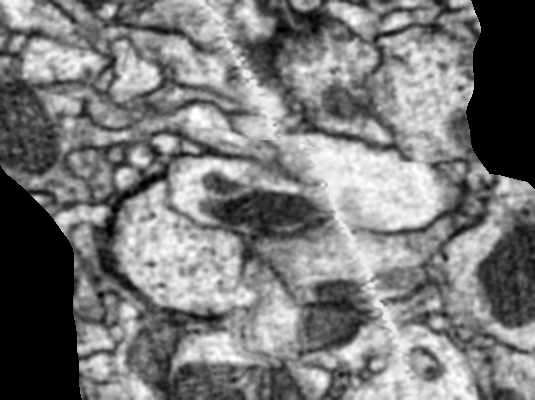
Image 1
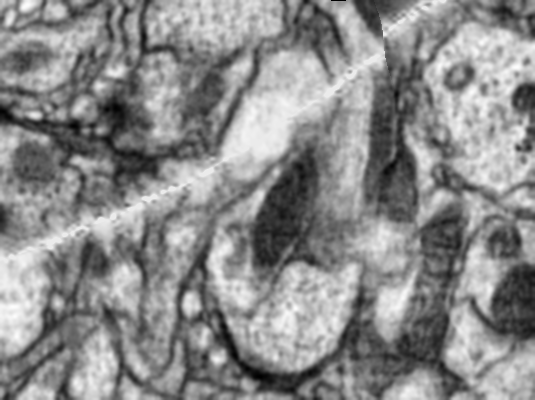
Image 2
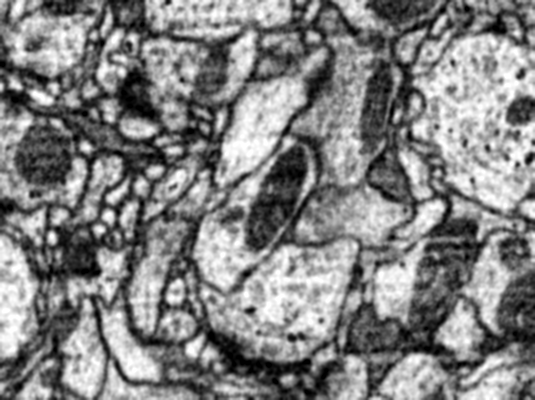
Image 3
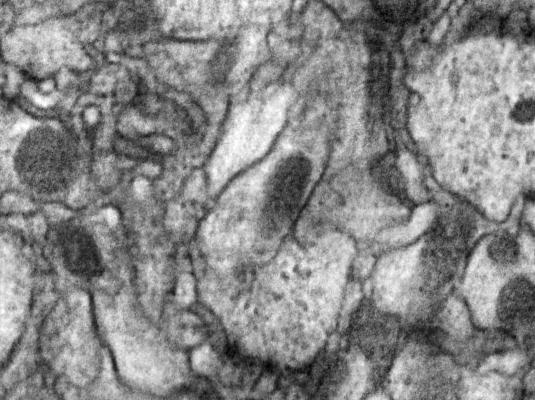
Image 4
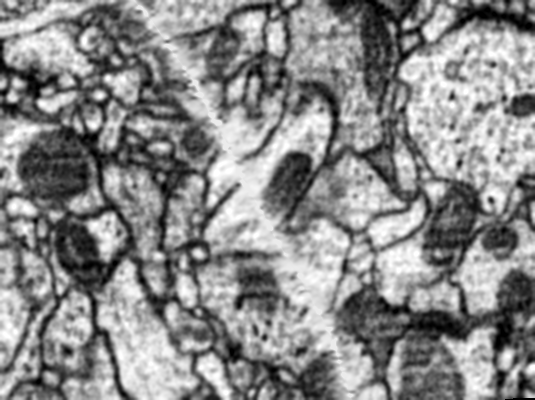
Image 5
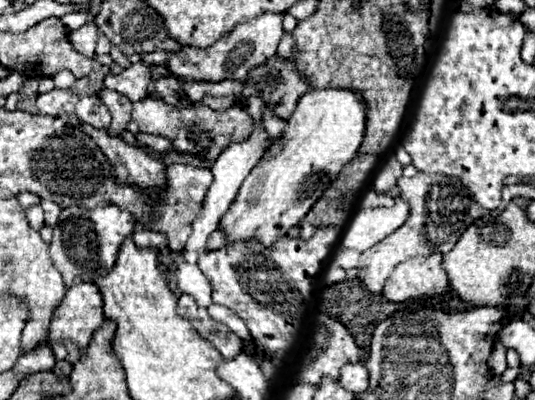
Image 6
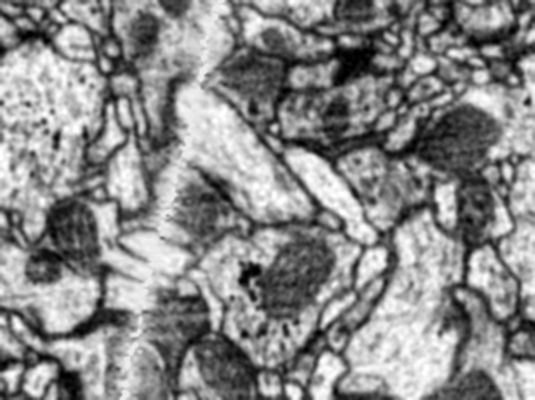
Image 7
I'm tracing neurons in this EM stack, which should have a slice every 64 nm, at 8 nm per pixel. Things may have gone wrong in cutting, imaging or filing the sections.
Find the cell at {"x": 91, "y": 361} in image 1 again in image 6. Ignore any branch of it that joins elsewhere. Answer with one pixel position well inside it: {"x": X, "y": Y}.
{"x": 354, "y": 376}

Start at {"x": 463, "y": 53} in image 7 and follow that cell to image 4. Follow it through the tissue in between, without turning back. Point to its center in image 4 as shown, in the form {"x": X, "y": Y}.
{"x": 66, "y": 79}

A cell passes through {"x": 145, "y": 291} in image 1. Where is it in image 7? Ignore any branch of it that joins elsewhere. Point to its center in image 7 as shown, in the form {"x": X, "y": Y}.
{"x": 274, "y": 285}

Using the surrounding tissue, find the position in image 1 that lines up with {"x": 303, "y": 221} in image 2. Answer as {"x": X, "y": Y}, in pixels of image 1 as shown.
{"x": 280, "y": 235}

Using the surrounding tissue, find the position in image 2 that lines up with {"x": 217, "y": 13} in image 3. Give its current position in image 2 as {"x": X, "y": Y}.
{"x": 222, "y": 24}

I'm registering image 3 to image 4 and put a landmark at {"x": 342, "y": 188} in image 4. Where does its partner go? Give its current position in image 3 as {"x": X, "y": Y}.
{"x": 341, "y": 183}

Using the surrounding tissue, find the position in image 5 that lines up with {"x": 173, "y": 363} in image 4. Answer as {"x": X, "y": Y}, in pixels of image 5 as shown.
{"x": 176, "y": 369}

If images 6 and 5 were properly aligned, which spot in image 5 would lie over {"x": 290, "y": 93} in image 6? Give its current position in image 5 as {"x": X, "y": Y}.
{"x": 272, "y": 81}

